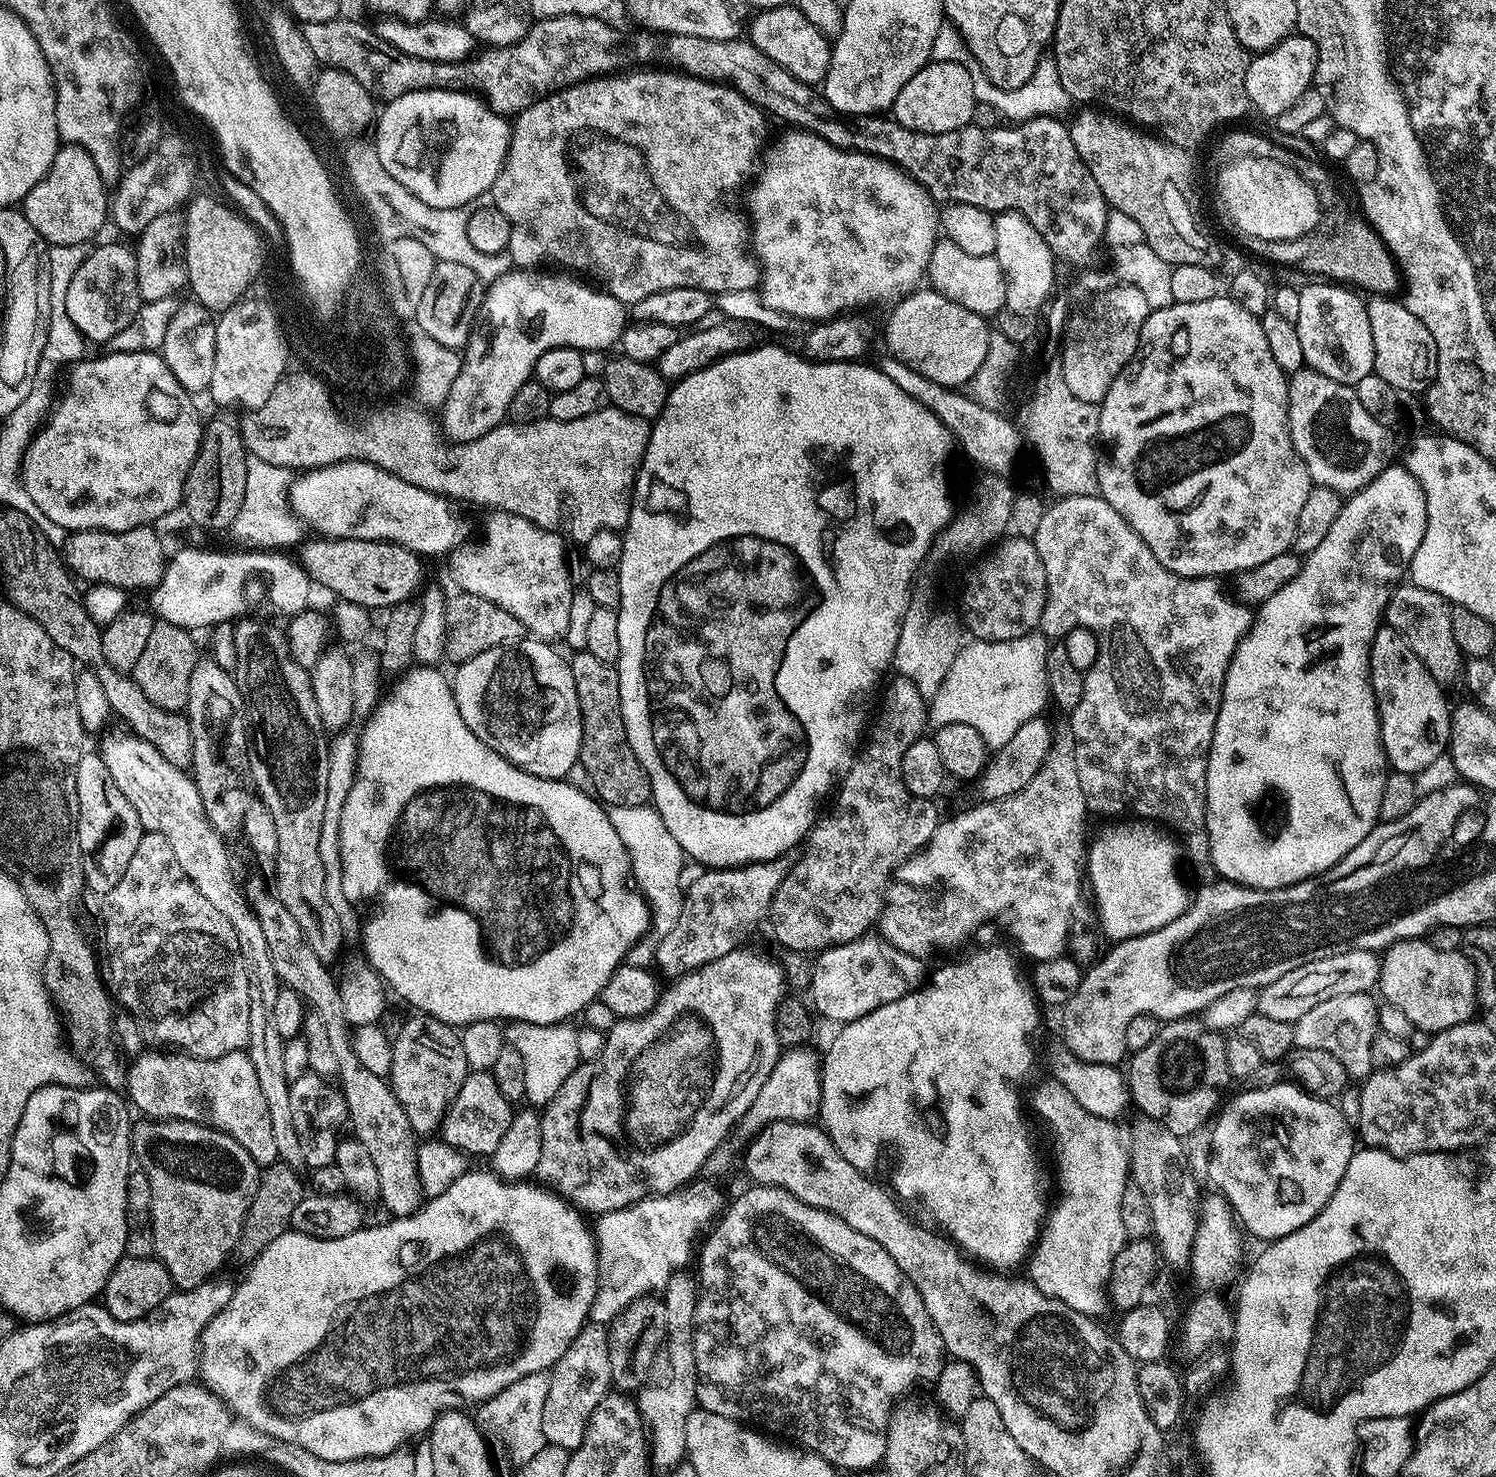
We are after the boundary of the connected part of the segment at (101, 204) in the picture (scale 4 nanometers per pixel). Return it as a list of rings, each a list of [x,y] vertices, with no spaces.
[[[61,143],[54,162],[50,162],[50,170],[46,170],[38,186],[26,194],[22,211],[41,241],[49,245],[87,244],[94,241],[104,220],[106,224],[109,219],[110,192],[98,174],[98,166],[94,166],[94,158],[90,158],[82,146]]]

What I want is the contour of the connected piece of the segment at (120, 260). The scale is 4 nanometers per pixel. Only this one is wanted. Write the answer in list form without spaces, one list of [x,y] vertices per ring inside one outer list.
[[[104,244],[101,248],[93,247],[89,256],[82,266],[74,273],[70,281],[69,293],[66,294],[66,312],[70,321],[84,336],[85,341],[106,345],[112,342],[116,335],[126,330],[127,326],[138,314],[142,301],[138,290],[138,266],[136,265],[136,254],[131,247],[124,244]]]

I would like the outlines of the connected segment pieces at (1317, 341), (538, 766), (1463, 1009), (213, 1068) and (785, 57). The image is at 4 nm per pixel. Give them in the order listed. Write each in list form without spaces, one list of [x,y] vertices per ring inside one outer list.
[[[1311,282],[1298,291],[1295,326],[1304,363],[1334,382],[1356,385],[1374,372],[1374,334],[1370,334],[1367,303],[1351,287],[1339,282]]]
[[[525,638],[519,640],[517,644],[503,644],[500,648],[491,648],[486,650],[486,654],[478,654],[478,658],[463,661],[457,667],[460,669],[457,670],[456,677],[454,675],[451,677],[450,683],[458,706],[458,714],[462,714],[462,722],[466,722],[466,726],[470,726],[472,733],[482,742],[486,742],[486,746],[490,746],[490,750],[494,750],[502,758],[509,760],[510,763],[518,765],[522,771],[534,774],[538,778],[562,780],[565,779],[570,766],[574,766],[580,758],[582,718],[578,706],[578,694],[574,690],[574,674],[572,673],[571,663],[567,659],[563,660],[552,648],[555,647],[551,643],[535,638]]]
[[[1424,938],[1399,940],[1383,949],[1378,992],[1381,997],[1384,995],[1387,1003],[1398,1006],[1398,1010],[1410,1018],[1413,1028],[1433,1034],[1464,1024],[1478,1012],[1476,975],[1463,952],[1434,950],[1434,946]]]
[[[144,1050],[126,1068],[127,1099],[132,1099],[131,1107],[145,1112],[148,1118],[165,1118],[173,1120],[189,1120],[195,1124],[207,1124],[217,1128],[219,1132],[230,1134],[261,1166],[275,1164],[278,1160],[278,1146],[274,1142],[274,1133],[270,1127],[270,1110],[266,1110],[266,1098],[262,1098],[262,1090],[258,1087],[258,1074],[254,1074],[254,1062],[250,1062],[247,1051],[222,1054],[213,1060],[204,1060],[200,1056],[181,1054],[176,1050],[160,1050],[149,1052]]]
[[[785,6],[765,8],[757,11],[753,16],[756,17],[753,20],[751,17],[746,32],[752,44],[758,46],[758,50],[762,50],[762,54],[766,54],[766,58],[774,58],[774,62],[778,62],[778,66],[790,70],[790,74],[794,74],[794,78],[798,78],[802,82],[813,86],[823,85],[832,57],[830,40],[829,37],[822,35],[818,26],[811,24],[810,18],[806,18],[806,14],[802,14],[794,6]]]

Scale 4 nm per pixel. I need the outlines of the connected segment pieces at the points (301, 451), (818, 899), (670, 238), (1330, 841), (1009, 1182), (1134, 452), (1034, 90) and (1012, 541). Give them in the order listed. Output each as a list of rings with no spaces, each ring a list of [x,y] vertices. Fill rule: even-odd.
[[[289,372],[283,380],[278,382],[278,386],[274,386],[274,390],[270,394],[270,398],[266,398],[266,402],[262,406],[245,411],[244,417],[238,420],[240,436],[244,440],[244,446],[249,453],[257,456],[262,462],[270,462],[279,468],[287,468],[289,470],[311,470],[314,468],[325,468],[331,464],[341,464],[343,460],[364,460],[368,464],[374,465],[376,468],[386,470],[390,474],[394,474],[398,478],[402,478],[402,482],[410,482],[414,486],[418,486],[427,492],[433,492],[435,496],[443,496],[449,501],[465,500],[468,504],[490,504],[490,508],[510,512],[515,516],[526,518],[530,522],[534,522],[539,528],[559,529],[560,515],[565,512],[568,515],[568,528],[572,531],[572,536],[577,542],[583,542],[590,538],[590,534],[598,534],[598,530],[606,530],[614,528],[622,530],[628,525],[630,518],[630,510],[632,509],[632,490],[636,486],[636,476],[640,472],[640,463],[646,454],[646,446],[648,445],[648,433],[650,431],[649,421],[644,420],[641,416],[631,416],[622,410],[611,406],[598,410],[594,414],[586,414],[586,418],[574,418],[574,422],[562,422],[561,420],[547,419],[538,422],[530,422],[529,424],[518,424],[515,422],[505,422],[499,424],[494,430],[490,430],[486,434],[482,434],[482,438],[471,440],[465,444],[452,444],[445,442],[438,424],[431,420],[429,413],[423,407],[417,406],[415,403],[410,404],[384,404],[381,408],[368,408],[365,412],[360,412],[357,416],[351,416],[348,412],[343,412],[336,405],[336,400],[332,397],[333,389],[315,372]]]
[[[897,675],[884,692],[876,725],[866,736],[866,743],[857,751],[852,769],[844,775],[835,793],[836,805],[829,816],[821,815],[803,841],[804,853],[793,863],[792,869],[782,878],[776,893],[772,895],[770,921],[776,940],[792,952],[819,954],[835,944],[858,940],[877,923],[882,907],[884,889],[894,873],[908,857],[920,851],[930,842],[934,830],[942,819],[927,796],[912,796],[902,782],[902,754],[925,735],[928,724],[928,704],[913,681]]]
[[[644,70],[642,82],[616,82],[616,75],[601,76],[594,80],[583,80],[580,84],[557,92],[549,92],[547,96],[534,102],[534,106],[516,113],[510,124],[508,153],[504,165],[498,178],[494,178],[492,183],[491,203],[495,204],[498,210],[502,210],[502,214],[506,214],[510,222],[510,242],[506,251],[511,254],[513,265],[528,270],[539,265],[536,264],[539,260],[553,260],[556,264],[565,264],[568,267],[565,269],[575,270],[577,273],[589,272],[593,281],[601,280],[596,282],[602,285],[603,291],[609,292],[626,306],[638,303],[649,294],[658,294],[658,290],[697,288],[710,294],[719,294],[730,290],[755,289],[760,281],[760,270],[757,261],[750,255],[750,236],[746,231],[745,221],[743,224],[738,213],[732,213],[724,206],[720,207],[719,202],[722,190],[734,187],[740,176],[751,170],[752,163],[756,160],[756,152],[764,142],[764,120],[766,121],[765,113],[742,94],[738,94],[736,88],[726,84],[713,84],[710,80],[700,80],[696,76],[681,74],[676,70]],[[676,96],[686,98],[686,104],[690,108],[690,128],[686,128],[686,132],[682,126],[676,128],[676,124],[664,124],[662,118],[656,118],[654,122],[658,124],[652,124],[652,128],[648,128],[648,124],[632,126],[632,116],[636,118],[640,116],[640,112],[642,116],[648,116],[650,104],[656,104],[656,108],[660,108],[658,112],[662,112],[666,110],[666,106],[674,104]],[[624,142],[632,144],[628,146],[632,148],[632,152],[628,152],[630,160],[624,160]]]
[[[1389,466],[1384,469],[1374,482],[1370,482],[1361,492],[1351,493],[1344,500],[1338,514],[1338,522],[1330,526],[1330,534],[1308,556],[1303,557],[1298,574],[1276,594],[1266,598],[1266,602],[1255,609],[1252,624],[1241,640],[1236,642],[1236,650],[1224,675],[1224,689],[1220,699],[1218,718],[1214,726],[1214,738],[1208,751],[1208,769],[1206,770],[1206,794],[1208,809],[1204,819],[1204,828],[1210,840],[1210,864],[1216,867],[1217,877],[1232,880],[1235,884],[1245,884],[1247,888],[1274,890],[1310,880],[1330,870],[1358,842],[1367,838],[1380,820],[1382,786],[1390,771],[1388,755],[1384,752],[1384,743],[1380,737],[1380,712],[1376,709],[1376,695],[1372,689],[1370,674],[1370,650],[1376,637],[1376,631],[1382,627],[1384,612],[1388,608],[1388,599],[1392,589],[1405,579],[1414,550],[1426,534],[1426,498],[1422,486],[1410,474],[1407,467]]]
[[[998,948],[978,952],[962,964],[948,964],[945,968],[938,969],[934,982],[936,986],[932,988],[926,986],[886,1006],[878,1006],[878,1010],[857,1020],[851,1020],[839,1029],[841,1032],[833,1038],[828,1053],[822,1056],[818,1120],[828,1133],[833,1146],[842,1154],[842,1158],[846,1158],[846,1162],[850,1162],[850,1166],[854,1166],[862,1173],[869,1172],[877,1177],[885,1176],[889,1180],[887,1183],[891,1191],[897,1195],[900,1193],[906,1196],[920,1196],[932,1211],[933,1218],[945,1228],[943,1231],[969,1257],[993,1269],[1008,1270],[1011,1269],[1008,1268],[1011,1264],[1016,1264],[1023,1256],[1025,1259],[1029,1255],[1042,1218],[1040,1200],[1036,1197],[1036,1172],[1032,1169],[1032,1148],[1028,1145],[1028,1136],[1024,1133],[1023,1122],[1020,1121],[1020,1100],[1012,1089],[1012,1083],[1022,1079],[1032,1068],[1032,1044],[1028,1041],[1028,1032],[1039,1022],[1041,1009],[1031,987],[1016,977],[1016,964],[1011,956]]]
[[[1218,294],[1214,298],[1206,298],[1206,302],[1182,302],[1153,308],[1148,313],[1146,322],[1140,331],[1140,348],[1129,364],[1114,378],[1110,390],[1106,390],[1106,398],[1099,404],[1100,435],[1102,455],[1096,465],[1098,474],[1099,495],[1103,496],[1128,525],[1134,529],[1150,546],[1154,558],[1179,576],[1193,578],[1231,577],[1238,572],[1245,572],[1254,566],[1262,566],[1262,562],[1275,558],[1277,554],[1289,551],[1294,542],[1294,530],[1298,530],[1298,514],[1305,504],[1312,489],[1312,475],[1296,453],[1292,444],[1292,435],[1288,429],[1288,376],[1274,362],[1274,354],[1270,354],[1270,345],[1266,343],[1266,334],[1262,330],[1259,316],[1242,310],[1238,302],[1234,302],[1227,294]]]
[[[945,22],[938,30],[938,38],[934,38],[932,60],[958,62],[962,66],[966,66],[966,70],[970,70],[970,78],[974,82],[974,94],[976,95],[977,101],[979,101],[981,105],[989,104],[990,107],[997,108],[997,110],[1008,119],[1005,120],[1008,122],[1033,120],[1035,116],[1060,118],[1065,115],[1063,112],[1067,110],[1068,104],[1070,105],[1070,97],[1066,94],[1066,90],[1062,86],[1062,78],[1058,78],[1058,66],[1056,65],[1056,60],[1050,54],[1041,55],[1040,60],[1036,63],[1036,68],[1033,71],[1031,81],[1025,84],[1023,88],[999,88],[999,86],[994,83],[982,69],[980,69],[980,63],[972,57],[972,51],[964,45],[964,39],[961,38],[959,30],[953,28],[951,23]]]
[[[1008,536],[1001,539],[984,558],[973,570],[960,600],[964,624],[973,632],[971,635],[978,640],[1013,640],[1039,629],[1048,587],[1042,558],[1038,558],[1038,550],[1031,539]]]

